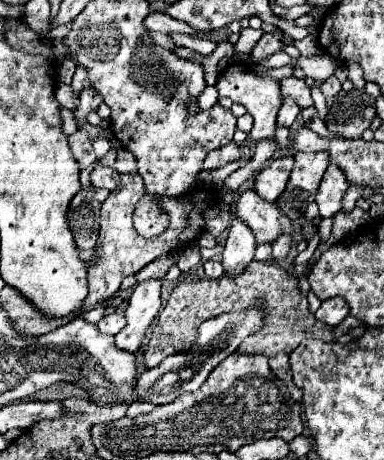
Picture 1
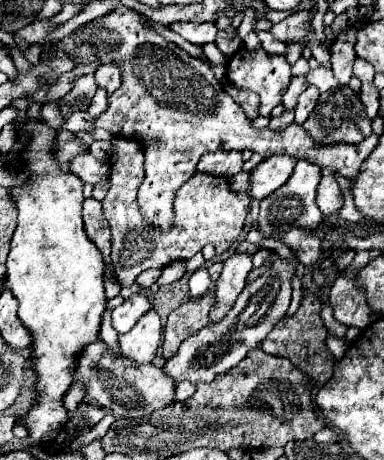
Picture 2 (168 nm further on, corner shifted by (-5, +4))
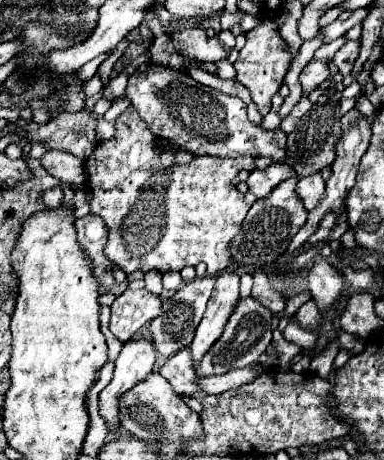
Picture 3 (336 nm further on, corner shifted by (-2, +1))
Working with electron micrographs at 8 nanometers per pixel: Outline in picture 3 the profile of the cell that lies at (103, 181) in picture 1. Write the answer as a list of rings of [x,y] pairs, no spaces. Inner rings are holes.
[[[47,150],[41,158],[41,166],[55,178],[67,184],[81,184],[85,186],[85,164],[83,160],[77,160],[77,156],[69,156],[61,150]]]

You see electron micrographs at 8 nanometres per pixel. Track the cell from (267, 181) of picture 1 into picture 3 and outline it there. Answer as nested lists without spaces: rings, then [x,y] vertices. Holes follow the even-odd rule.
[[[275,162],[265,170],[253,170],[251,176],[247,178],[247,186],[249,186],[249,192],[253,192],[257,198],[265,198],[267,194],[271,194],[271,190],[279,182],[293,178],[293,176],[295,176],[293,168],[289,168],[287,164]]]

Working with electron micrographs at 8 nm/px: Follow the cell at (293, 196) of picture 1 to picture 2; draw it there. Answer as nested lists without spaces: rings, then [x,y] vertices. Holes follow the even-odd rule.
[[[300,159],[294,167],[294,175],[290,177],[290,181],[286,185],[282,185],[276,193],[272,193],[260,201],[258,225],[260,225],[260,231],[264,237],[274,237],[274,235],[270,235],[270,227],[282,229],[282,227],[296,225],[296,227],[304,227],[304,229],[316,229],[316,225],[320,225],[322,211],[318,209],[318,205],[314,201],[316,187],[320,183],[320,173],[322,173],[322,167]]]

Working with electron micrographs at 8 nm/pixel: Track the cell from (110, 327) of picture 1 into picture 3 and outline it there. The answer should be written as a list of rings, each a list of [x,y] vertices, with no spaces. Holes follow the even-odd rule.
[[[127,288],[113,304],[111,304],[111,324],[109,330],[121,340],[127,342],[135,336],[135,332],[145,326],[153,316],[161,312],[161,298],[141,290]]]

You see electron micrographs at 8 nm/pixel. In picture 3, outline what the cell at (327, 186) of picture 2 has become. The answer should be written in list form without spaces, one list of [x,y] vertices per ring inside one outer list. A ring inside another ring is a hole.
[[[319,172],[301,178],[301,180],[297,182],[297,188],[295,188],[299,200],[303,202],[303,206],[305,206],[307,210],[313,210],[313,208],[319,204],[321,196],[323,196],[323,190],[325,190],[325,180],[321,178]]]

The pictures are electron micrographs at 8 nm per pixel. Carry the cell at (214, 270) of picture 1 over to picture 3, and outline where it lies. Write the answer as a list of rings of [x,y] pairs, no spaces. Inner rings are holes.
[[[213,276],[195,278],[189,284],[181,284],[181,288],[169,300],[163,302],[163,314],[153,318],[151,324],[149,324],[151,340],[155,344],[155,350],[161,354],[161,358],[171,358],[173,354],[177,354],[179,350],[183,350],[183,348],[187,348],[191,344],[191,340],[195,336],[195,330],[197,330],[197,326],[201,322],[201,316],[205,312],[205,306],[207,306],[207,300],[211,296],[213,286],[215,286]]]

